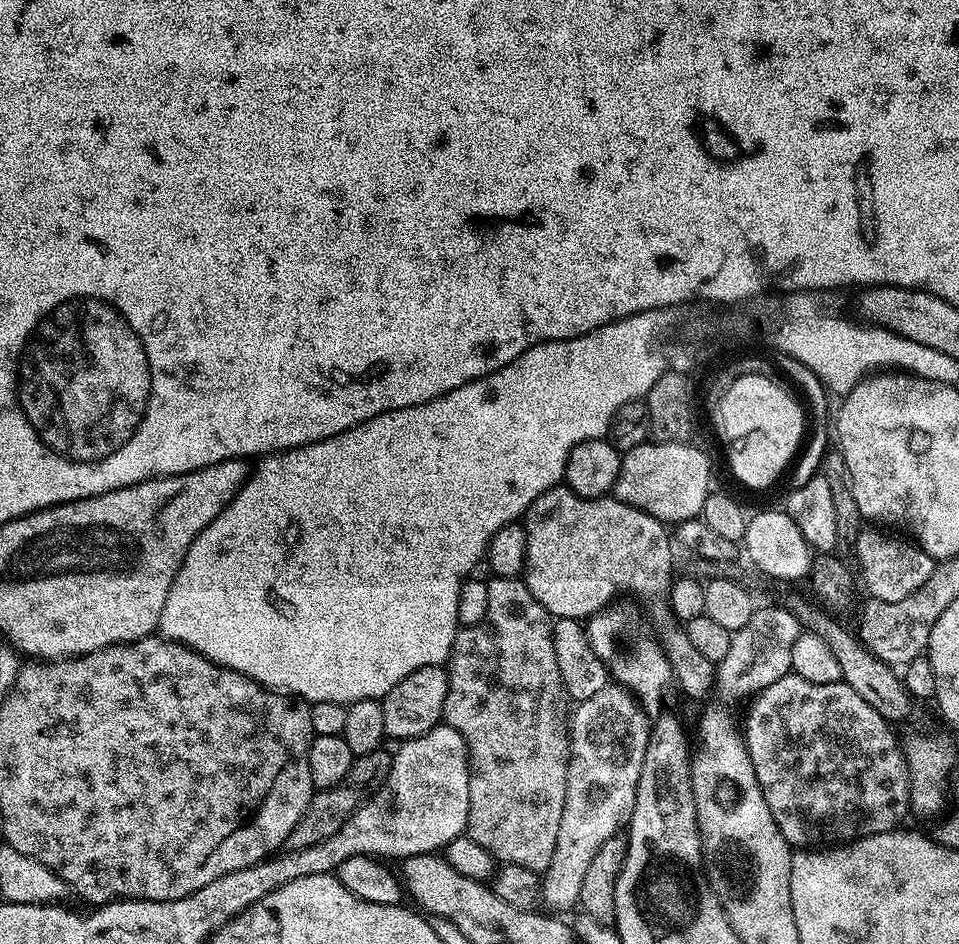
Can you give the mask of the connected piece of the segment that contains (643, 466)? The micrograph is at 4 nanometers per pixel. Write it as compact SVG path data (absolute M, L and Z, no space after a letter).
M645 442L639 444L636 448L631 448L629 452L623 453L620 457L620 469L618 470L618 478L616 479L616 486L614 489L615 499L626 502L630 506L634 506L638 510L642 510L646 514L650 514L655 520L663 522L668 526L675 526L682 520L694 520L697 519L703 513L704 503L708 497L710 491L710 485L708 483L712 480L712 468L708 465L708 456L700 448L695 448L695 443L685 442L683 444L665 444L663 442Z

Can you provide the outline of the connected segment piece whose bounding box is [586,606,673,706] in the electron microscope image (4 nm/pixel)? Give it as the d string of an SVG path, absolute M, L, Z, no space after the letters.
M611 607L597 613L587 621L588 641L594 646L604 665L608 667L611 679L617 685L627 688L640 701L641 705L656 704L664 696L664 687L673 679L672 667L666 658L659 639L644 632L644 624L632 612Z

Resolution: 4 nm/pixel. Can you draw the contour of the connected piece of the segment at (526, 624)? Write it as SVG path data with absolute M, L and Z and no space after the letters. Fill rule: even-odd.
M497 576L487 581L488 605L484 620L480 624L469 624L461 627L452 643L452 653L446 661L448 673L448 693L444 703L443 723L448 724L458 734L462 734L464 745L468 751L468 786L470 790L470 806L468 807L468 827L466 835L482 850L486 850L497 861L514 866L526 866L526 870L543 874L550 866L550 858L554 854L554 842L558 838L558 822L562 822L562 806L566 806L566 770L568 769L568 746L566 732L560 729L560 720L556 717L556 703L562 697L562 685L558 674L558 658L554 658L554 638L552 637L553 617L540 605L538 598L530 594L523 579L511 576Z

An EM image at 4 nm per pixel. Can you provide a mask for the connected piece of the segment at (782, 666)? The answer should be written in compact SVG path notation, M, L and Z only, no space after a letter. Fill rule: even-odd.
M757 607L750 622L746 622L742 630L732 634L730 651L726 653L726 658L722 658L722 662L715 665L715 695L720 695L724 700L747 701L778 682L778 678L789 675L792 672L790 653L794 651L794 642L798 642L801 631L799 622L787 607Z

